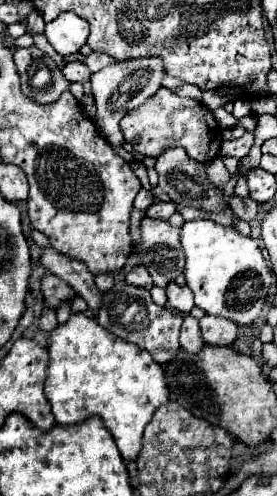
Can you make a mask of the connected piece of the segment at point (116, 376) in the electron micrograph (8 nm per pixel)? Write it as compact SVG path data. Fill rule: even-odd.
M72 314L66 324L60 324L50 334L48 354L50 354L50 366L48 366L48 378L46 378L44 390L52 404L52 414L56 422L60 426L72 426L72 424L80 424L80 422L86 422L88 418L98 416L102 424L110 430L110 434L114 436L114 442L118 444L122 458L126 462L136 460L142 450L144 428L152 420L154 410L170 402L170 390L166 386L162 366L156 364L146 350L130 342L124 342L116 338L114 334L110 334L108 330L104 330L102 326L98 326L98 322L90 318L88 314Z

